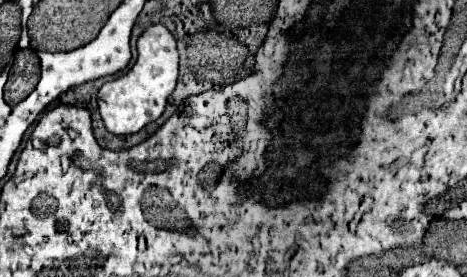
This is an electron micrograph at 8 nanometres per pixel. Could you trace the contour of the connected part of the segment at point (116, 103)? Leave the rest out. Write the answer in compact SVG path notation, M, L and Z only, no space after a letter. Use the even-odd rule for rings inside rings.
M163 24L149 26L137 42L139 58L133 68L111 82L105 82L97 94L99 112L105 122L105 128L115 136L129 136L137 134L147 124L159 120L165 112L167 100L177 84L179 74L179 52L175 46L173 34Z

